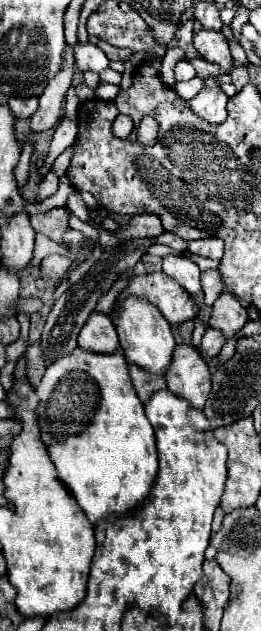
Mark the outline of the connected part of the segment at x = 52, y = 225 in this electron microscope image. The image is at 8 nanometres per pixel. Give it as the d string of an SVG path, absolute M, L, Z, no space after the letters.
M66 206L52 208L52 210L48 210L48 212L30 216L30 224L32 224L32 228L34 228L38 234L44 234L44 236L48 236L50 240L54 240L56 244L64 246L64 248L68 250L68 254L70 254L70 246L62 240L62 236L70 230L68 220L70 220L70 210L68 210Z

